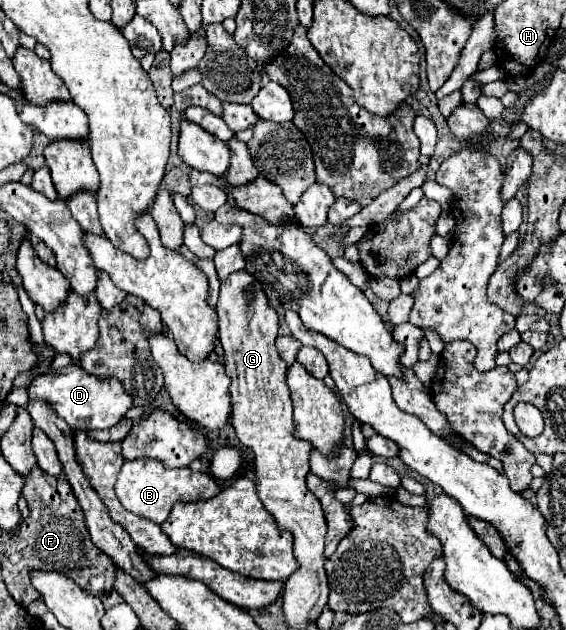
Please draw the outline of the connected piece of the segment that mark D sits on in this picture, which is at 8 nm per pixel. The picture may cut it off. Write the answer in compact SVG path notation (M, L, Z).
M69 364L57 372L35 376L27 386L29 400L45 400L71 430L105 430L121 422L123 414L133 406L131 396L123 392L123 384L115 378L97 378L83 372L81 366Z

